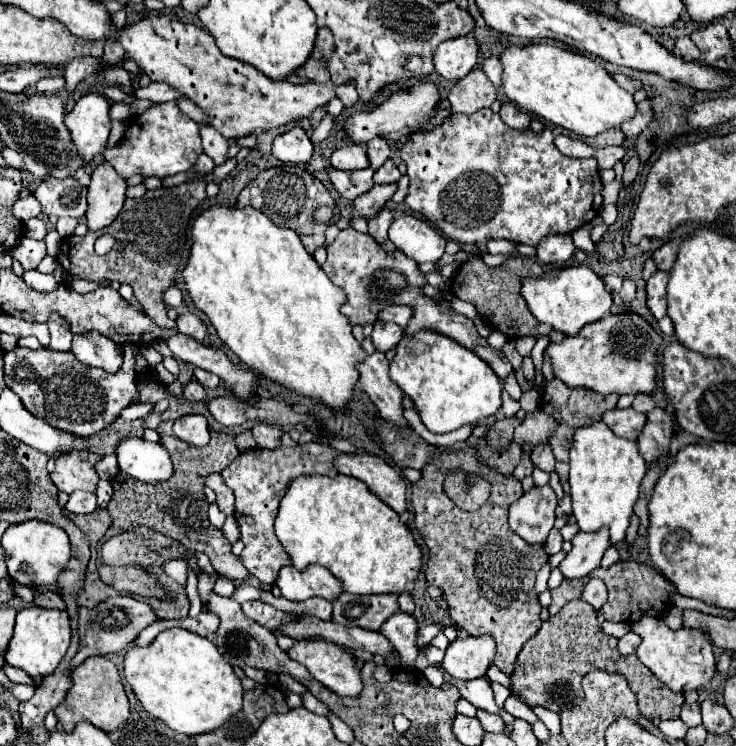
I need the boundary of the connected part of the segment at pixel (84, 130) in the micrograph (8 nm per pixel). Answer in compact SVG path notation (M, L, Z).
M96 93L82 95L74 109L66 113L64 125L68 127L84 165L90 163L106 147L110 135L108 101Z

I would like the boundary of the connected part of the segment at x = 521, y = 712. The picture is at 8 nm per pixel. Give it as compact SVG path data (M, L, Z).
M512 695L506 699L504 709L506 709L510 715L514 715L516 719L524 719L524 721L530 721L530 723L536 723L536 721L538 721L538 715L536 715L532 709L528 709L522 701L518 701L516 697L512 697Z

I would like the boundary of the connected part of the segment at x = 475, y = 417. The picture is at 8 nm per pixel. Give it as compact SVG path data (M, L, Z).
M432 331L402 337L396 345L396 357L390 361L390 377L414 401L422 423L432 433L474 425L496 415L502 407L502 383L488 363L456 341Z

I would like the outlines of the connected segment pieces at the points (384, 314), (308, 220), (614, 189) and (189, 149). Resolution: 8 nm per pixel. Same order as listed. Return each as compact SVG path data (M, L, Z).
M396 305L396 307L386 307L378 313L380 321L390 321L396 323L400 327L404 327L408 323L408 319L412 317L412 309L408 309L406 305Z
M284 165L284 167L272 167L266 171L260 171L260 175L250 181L238 195L236 207L244 209L246 205L260 209L272 219L278 227L290 227L298 233L302 239L302 245L308 253L314 253L324 243L324 229L326 225L314 225L312 223L312 211L318 205L332 205L336 207L336 201L324 187L320 179L316 179L312 173L302 169L300 165Z
M612 181L612 183L606 183L604 189L602 189L602 197L604 197L604 203L614 203L616 197L618 197L618 191L620 191L622 183L620 181Z
M176 101L154 105L138 117L128 119L128 129L116 147L104 151L104 159L116 169L120 177L130 177L140 173L144 177L168 177L180 171L190 171L198 157L204 153L200 145L198 123L186 117Z

